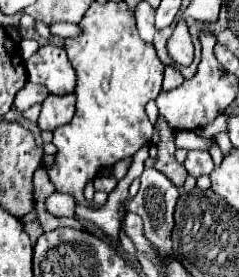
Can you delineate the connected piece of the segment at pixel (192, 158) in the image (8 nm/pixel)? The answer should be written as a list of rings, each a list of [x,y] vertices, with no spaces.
[[[189,150],[187,158],[185,158],[185,168],[191,176],[201,176],[201,174],[211,174],[213,172],[213,160],[209,152],[203,150]]]

